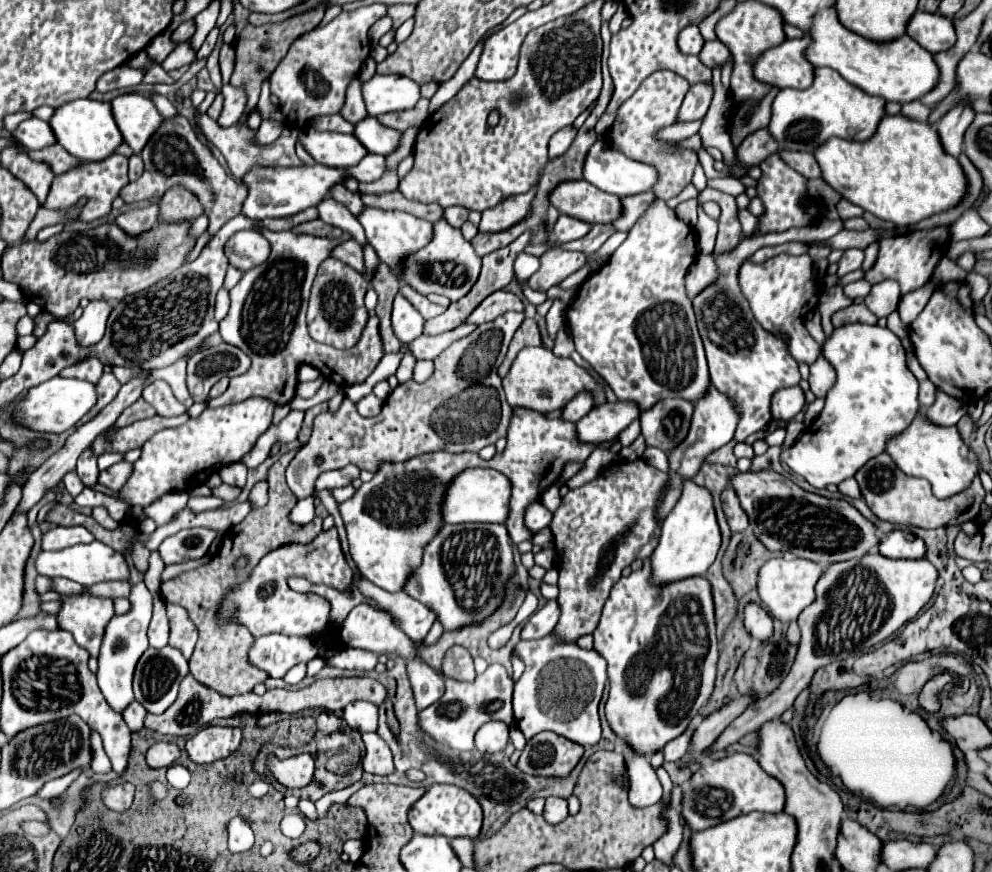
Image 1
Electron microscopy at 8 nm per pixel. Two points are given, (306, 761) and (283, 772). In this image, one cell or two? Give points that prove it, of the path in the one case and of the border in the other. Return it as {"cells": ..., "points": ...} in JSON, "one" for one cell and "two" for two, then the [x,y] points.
{"cells":"one","points":[[294,767]]}

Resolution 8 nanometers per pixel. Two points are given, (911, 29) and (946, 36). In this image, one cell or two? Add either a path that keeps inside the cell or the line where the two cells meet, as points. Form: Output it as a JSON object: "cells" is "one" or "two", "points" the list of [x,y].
{"cells":"one","points":[[933,20]]}

